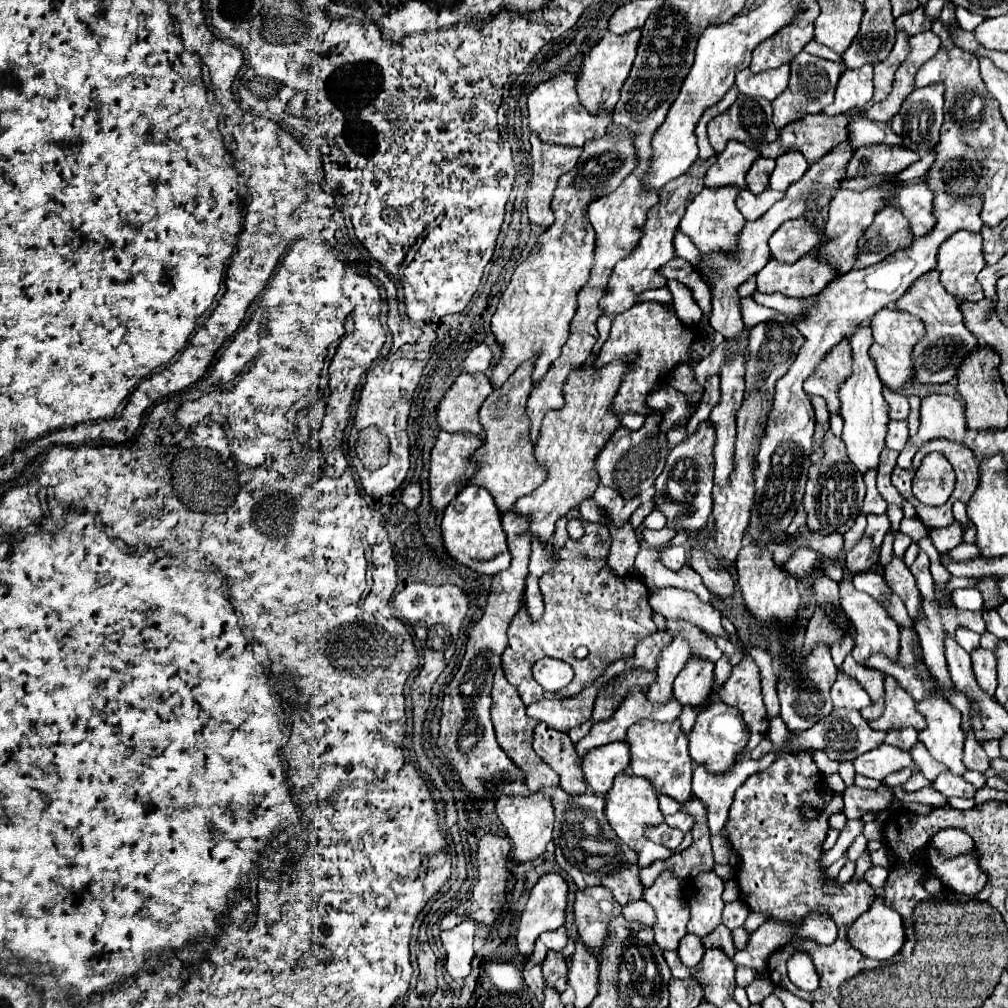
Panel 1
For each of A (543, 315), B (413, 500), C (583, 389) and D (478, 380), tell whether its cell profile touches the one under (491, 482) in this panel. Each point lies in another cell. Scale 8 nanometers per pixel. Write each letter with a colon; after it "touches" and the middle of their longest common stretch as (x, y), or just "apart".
A: touches (517, 368)
B: apart
C: touches (540, 483)
D: touches (478, 413)

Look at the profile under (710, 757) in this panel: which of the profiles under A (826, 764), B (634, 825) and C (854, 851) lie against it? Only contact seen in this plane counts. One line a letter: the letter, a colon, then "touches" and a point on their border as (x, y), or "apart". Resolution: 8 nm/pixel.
A: apart
B: apart
C: apart

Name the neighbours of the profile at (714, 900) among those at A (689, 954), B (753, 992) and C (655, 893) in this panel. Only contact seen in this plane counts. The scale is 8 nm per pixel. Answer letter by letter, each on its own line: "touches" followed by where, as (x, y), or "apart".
A: touches (694, 934)
B: apart
C: touches (689, 911)

